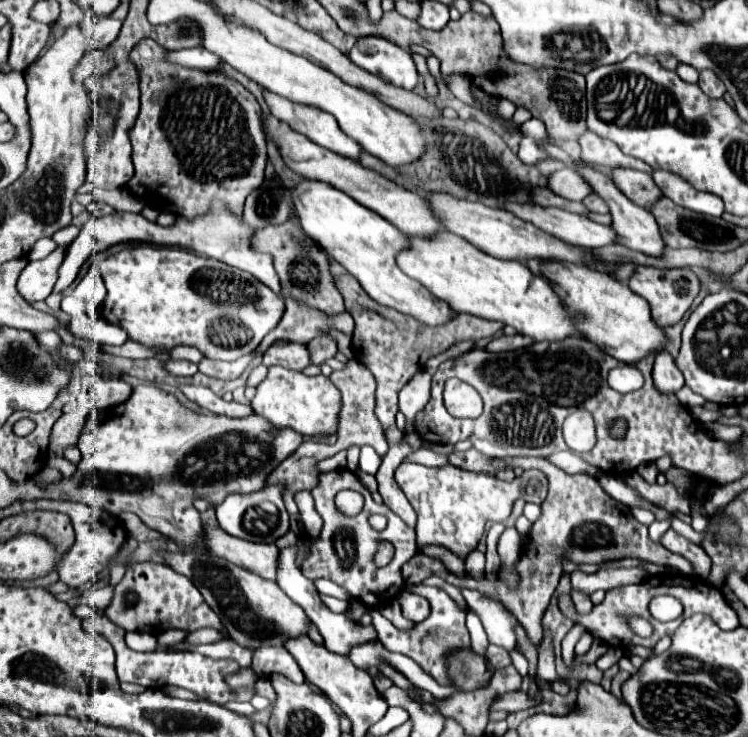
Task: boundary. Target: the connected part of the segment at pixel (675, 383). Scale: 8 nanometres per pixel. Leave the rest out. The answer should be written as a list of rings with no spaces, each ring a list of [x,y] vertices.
[[[663,352],[655,358],[653,382],[655,382],[655,388],[659,388],[659,392],[663,392],[663,394],[675,394],[677,390],[681,390],[685,386],[683,374],[675,366],[671,354]]]

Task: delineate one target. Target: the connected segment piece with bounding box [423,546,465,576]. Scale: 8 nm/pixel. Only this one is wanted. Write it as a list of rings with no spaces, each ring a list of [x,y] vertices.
[[[425,546],[423,552],[425,552],[427,556],[439,558],[439,560],[449,568],[449,572],[455,572],[455,576],[463,576],[463,574],[465,574],[463,560],[461,560],[459,556],[455,556],[453,552],[449,552],[447,548],[441,548],[441,546]]]

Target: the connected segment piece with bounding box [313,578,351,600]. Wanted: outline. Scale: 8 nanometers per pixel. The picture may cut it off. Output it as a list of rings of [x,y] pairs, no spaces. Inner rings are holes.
[[[317,578],[317,580],[313,580],[313,584],[315,584],[315,588],[319,590],[319,594],[335,596],[335,598],[339,598],[339,600],[349,600],[349,598],[351,598],[351,594],[349,594],[345,588],[337,586],[337,584],[331,582],[331,580],[321,580],[321,578]]]

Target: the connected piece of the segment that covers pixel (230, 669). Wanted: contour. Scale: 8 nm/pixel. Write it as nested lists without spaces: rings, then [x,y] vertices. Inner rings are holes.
[[[93,616],[83,620],[85,632],[97,632],[109,640],[117,654],[117,678],[121,682],[133,682],[145,688],[163,688],[163,686],[179,686],[191,690],[199,698],[209,702],[219,702],[225,706],[227,702],[249,702],[255,695],[255,686],[233,690],[227,684],[229,674],[237,674],[241,666],[235,660],[211,660],[207,656],[195,652],[167,652],[167,650],[153,650],[153,652],[133,652],[125,644],[125,630],[107,620],[107,616]]]

